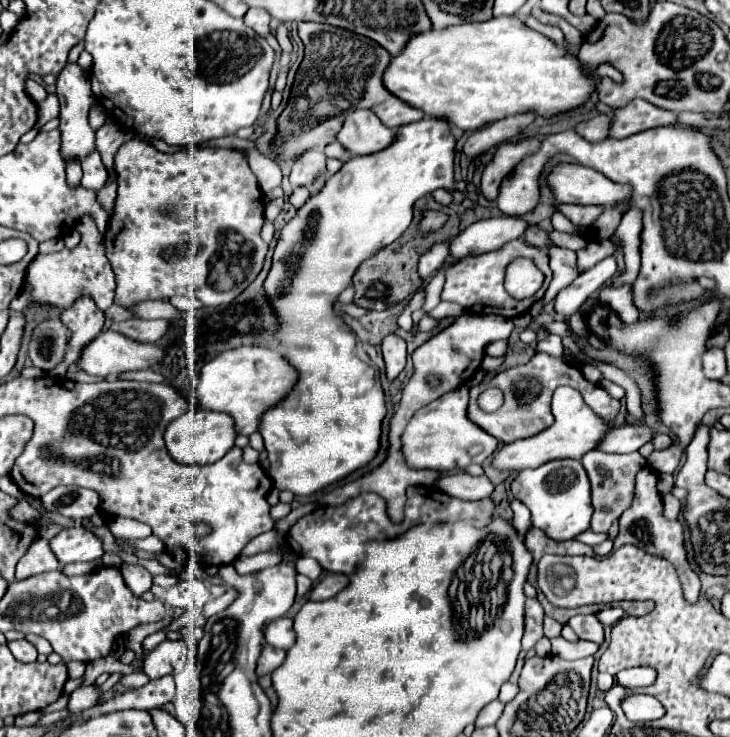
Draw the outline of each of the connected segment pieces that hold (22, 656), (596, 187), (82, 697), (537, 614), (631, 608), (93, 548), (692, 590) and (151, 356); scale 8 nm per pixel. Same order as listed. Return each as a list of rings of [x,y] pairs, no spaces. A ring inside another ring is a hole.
[[[25,639],[9,641],[7,647],[11,649],[11,653],[13,653],[13,657],[15,657],[17,661],[29,663],[29,661],[35,661],[35,659],[37,659],[37,649],[35,649],[29,641],[25,641]]]
[[[557,163],[547,175],[547,185],[557,203],[613,207],[631,197],[627,185],[617,185],[599,171],[579,163]]]
[[[93,683],[93,685],[89,685],[89,687],[75,689],[75,691],[73,691],[73,697],[69,699],[69,705],[67,705],[67,707],[69,707],[71,715],[77,715],[77,713],[93,707],[95,703],[99,703],[99,699],[101,699],[101,691],[99,691],[99,687]]]
[[[527,599],[525,605],[525,635],[523,635],[523,649],[535,647],[537,639],[543,637],[543,609],[537,599]]]
[[[651,600],[645,601],[623,601],[619,603],[626,614],[632,616],[643,616],[650,613],[655,604]]]
[[[63,529],[49,541],[49,547],[61,565],[85,563],[103,555],[101,541],[89,529]]]
[[[647,467],[641,469],[635,477],[635,497],[633,497],[631,507],[619,517],[619,535],[613,541],[613,549],[619,549],[625,543],[637,545],[637,547],[641,547],[653,555],[661,555],[669,563],[673,563],[673,567],[677,569],[679,581],[683,585],[683,591],[685,591],[685,601],[697,603],[701,583],[699,583],[697,573],[687,563],[687,553],[683,549],[683,523],[667,521],[663,517],[663,503],[655,489],[655,471],[651,471]]]
[[[105,329],[103,333],[99,333],[93,341],[89,341],[83,351],[81,351],[81,357],[77,359],[77,369],[79,371],[85,371],[89,375],[95,375],[95,377],[107,377],[107,375],[119,375],[123,371],[131,371],[131,369],[145,369],[145,367],[151,367],[153,363],[161,361],[163,359],[163,349],[157,347],[157,345],[149,345],[149,343],[137,343],[121,333],[115,333],[115,331],[109,331]]]

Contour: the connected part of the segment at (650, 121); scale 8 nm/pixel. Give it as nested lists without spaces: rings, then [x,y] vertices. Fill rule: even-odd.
[[[633,99],[629,105],[611,111],[611,129],[609,137],[625,139],[633,133],[661,127],[661,125],[675,125],[677,117],[673,111],[657,109],[645,99]]]

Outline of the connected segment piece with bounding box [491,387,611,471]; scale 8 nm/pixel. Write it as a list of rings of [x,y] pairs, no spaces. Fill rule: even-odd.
[[[557,387],[555,389],[553,417],[555,417],[555,423],[549,429],[541,431],[539,435],[513,441],[513,443],[507,443],[501,449],[497,449],[493,453],[491,465],[499,471],[523,471],[527,467],[539,467],[553,459],[579,459],[581,455],[585,455],[587,451],[591,451],[597,445],[597,441],[601,439],[601,433],[611,429],[609,423],[603,423],[585,405],[585,401],[581,399],[581,393],[577,393],[577,389],[573,389],[573,387]]]

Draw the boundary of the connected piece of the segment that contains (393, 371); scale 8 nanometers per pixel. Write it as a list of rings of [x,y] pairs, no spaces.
[[[391,333],[383,339],[381,349],[383,349],[385,365],[387,365],[387,379],[389,383],[393,383],[399,377],[399,373],[405,369],[405,357],[407,357],[405,341]]]

